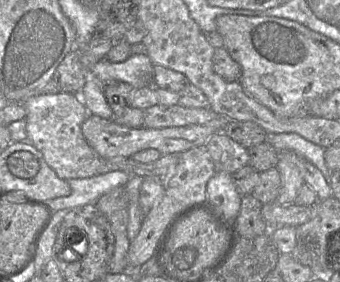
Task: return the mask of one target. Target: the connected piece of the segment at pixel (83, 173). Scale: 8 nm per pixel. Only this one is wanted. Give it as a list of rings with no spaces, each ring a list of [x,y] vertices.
[[[67,92],[46,93],[31,96],[24,101],[26,108],[27,140],[44,156],[47,164],[64,180],[88,178],[111,171],[124,171],[130,176],[170,179],[176,172],[179,154],[162,154],[151,163],[140,163],[131,157],[116,156],[104,158],[100,156],[86,141],[82,133],[82,124],[89,112],[80,94]]]

